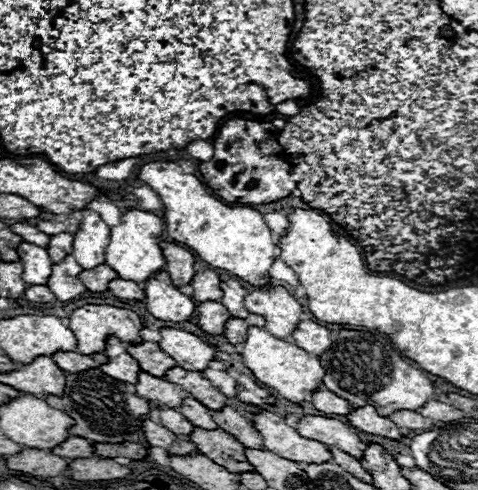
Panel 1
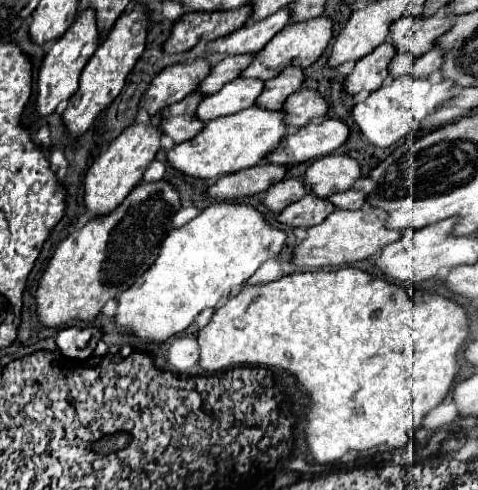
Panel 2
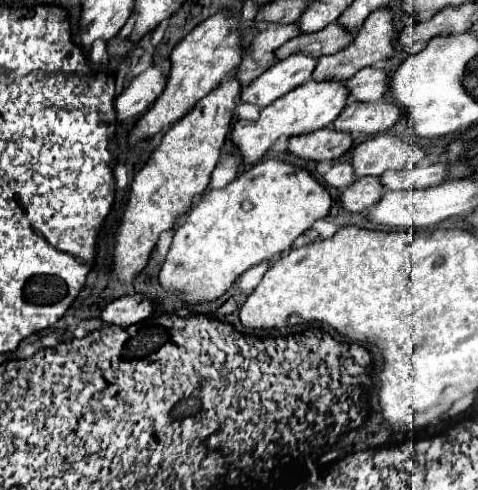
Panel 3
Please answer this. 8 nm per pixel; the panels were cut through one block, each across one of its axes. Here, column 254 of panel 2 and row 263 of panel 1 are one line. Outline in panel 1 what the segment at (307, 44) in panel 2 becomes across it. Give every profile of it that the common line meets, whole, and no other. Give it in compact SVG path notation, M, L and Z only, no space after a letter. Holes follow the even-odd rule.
M66 256L62 262L52 264L52 274L48 276L46 286L52 290L52 294L66 302L86 290L86 286L78 280L78 274L82 272L82 266L74 260L74 256Z

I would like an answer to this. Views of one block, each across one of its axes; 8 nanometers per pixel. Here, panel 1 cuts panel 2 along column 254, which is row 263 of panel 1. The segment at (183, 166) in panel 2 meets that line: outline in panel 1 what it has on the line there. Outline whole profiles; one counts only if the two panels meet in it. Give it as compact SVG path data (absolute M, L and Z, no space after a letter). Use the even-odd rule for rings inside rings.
M128 210L122 214L120 224L110 228L110 242L106 248L106 264L118 272L124 280L136 280L146 282L152 272L164 270L166 260L162 256L162 250L158 246L158 236L164 230L164 220L152 212L146 210Z

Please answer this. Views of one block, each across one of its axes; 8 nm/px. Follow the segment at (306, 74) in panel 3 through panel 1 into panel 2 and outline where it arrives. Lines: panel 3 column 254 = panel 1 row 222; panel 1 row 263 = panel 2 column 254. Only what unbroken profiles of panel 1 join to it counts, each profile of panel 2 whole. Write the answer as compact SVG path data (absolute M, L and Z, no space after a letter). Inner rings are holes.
M236 78L228 84L224 84L222 90L216 94L210 94L202 100L196 114L208 122L226 114L236 114L244 108L250 108L256 104L258 96L264 92L264 80L260 78Z

